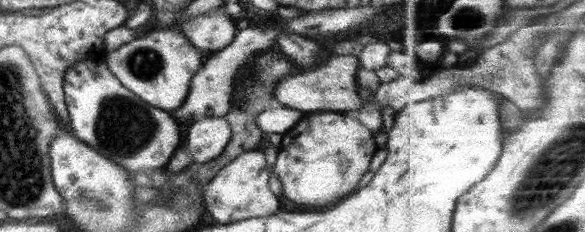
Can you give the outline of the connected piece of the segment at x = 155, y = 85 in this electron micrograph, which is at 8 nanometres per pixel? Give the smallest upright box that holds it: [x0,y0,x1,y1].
[105,23,201,110]

